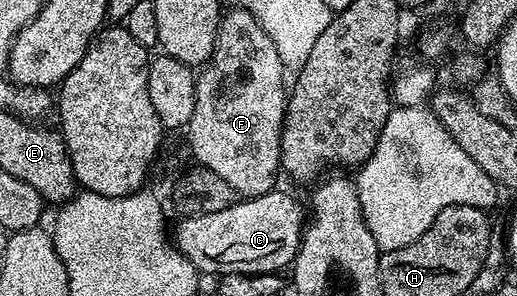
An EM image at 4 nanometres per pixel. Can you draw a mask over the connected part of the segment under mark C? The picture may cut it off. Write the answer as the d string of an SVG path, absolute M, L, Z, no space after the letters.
M273 190L262 194L261 196L249 196L247 198L237 199L235 204L226 206L226 210L218 210L218 214L202 214L201 216L185 216L179 222L176 232L174 228L174 243L183 256L193 266L196 267L197 273L204 274L204 272L216 272L220 276L226 274L234 274L235 272L241 272L243 276L253 276L259 272L280 272L281 270L287 269L291 265L292 261L296 258L296 251L300 249L300 238L306 227L306 208L299 204L294 197L288 192L280 192L281 190Z

